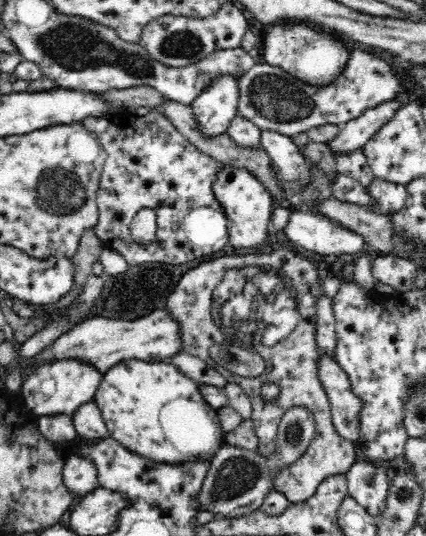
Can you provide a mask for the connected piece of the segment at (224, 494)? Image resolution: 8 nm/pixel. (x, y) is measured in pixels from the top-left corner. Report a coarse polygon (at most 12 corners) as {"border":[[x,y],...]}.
{"border":[[290,407],[273,451],[225,443],[195,495],[199,511],[260,509],[274,477],[305,453],[316,423]]}

